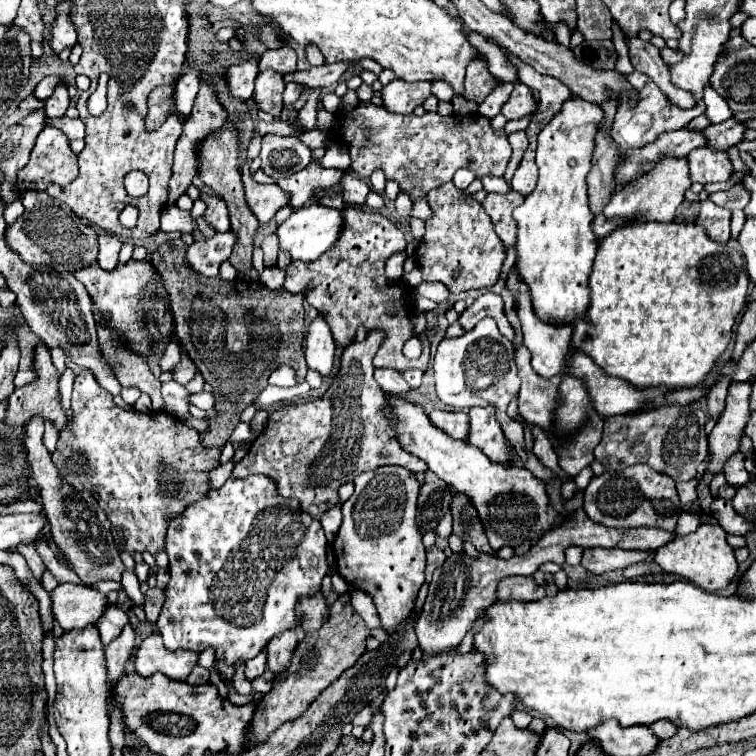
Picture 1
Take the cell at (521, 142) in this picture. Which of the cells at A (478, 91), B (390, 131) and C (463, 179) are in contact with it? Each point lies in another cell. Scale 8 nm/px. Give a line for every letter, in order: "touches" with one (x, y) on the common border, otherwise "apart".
A: apart
B: touches (510, 156)
C: apart

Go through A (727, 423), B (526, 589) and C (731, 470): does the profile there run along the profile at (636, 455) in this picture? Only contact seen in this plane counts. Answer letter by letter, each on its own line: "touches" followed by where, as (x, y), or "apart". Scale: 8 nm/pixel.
A: touches (708, 444)
B: apart
C: apart

